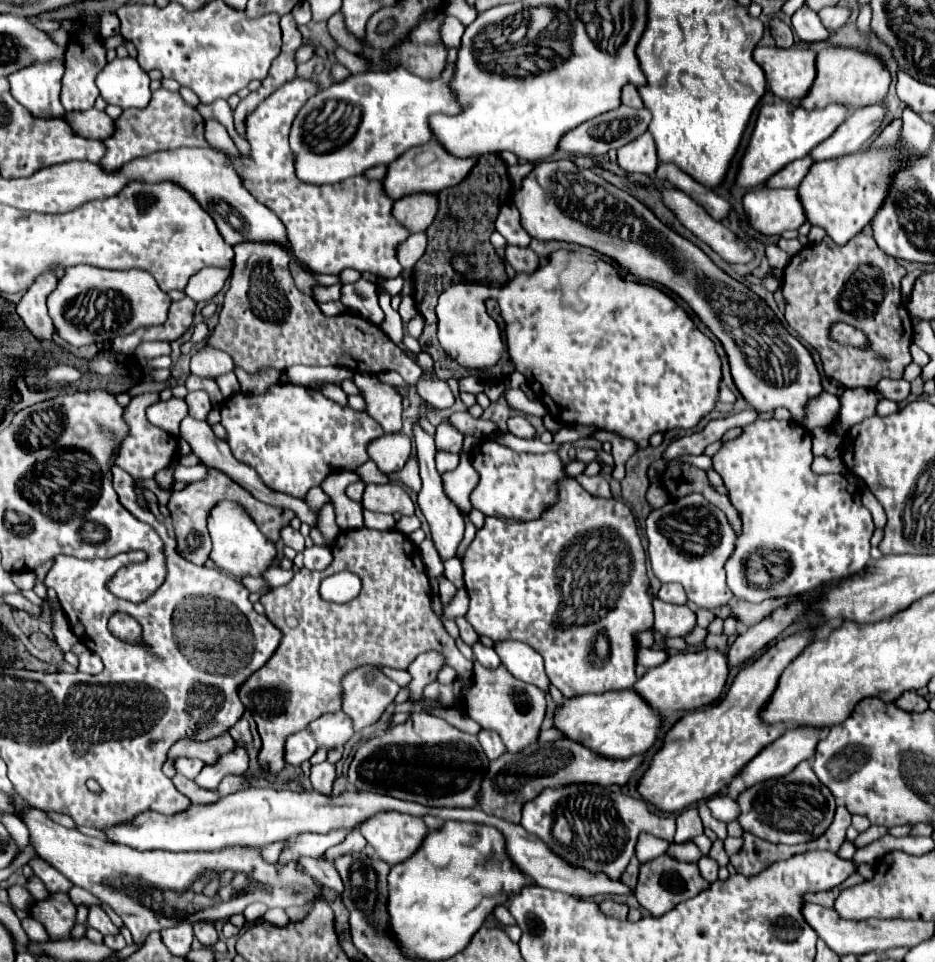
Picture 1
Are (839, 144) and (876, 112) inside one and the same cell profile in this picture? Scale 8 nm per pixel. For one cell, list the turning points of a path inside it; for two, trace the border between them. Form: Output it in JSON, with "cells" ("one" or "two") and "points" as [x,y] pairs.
{"cells":"one","points":[[856,127]]}

